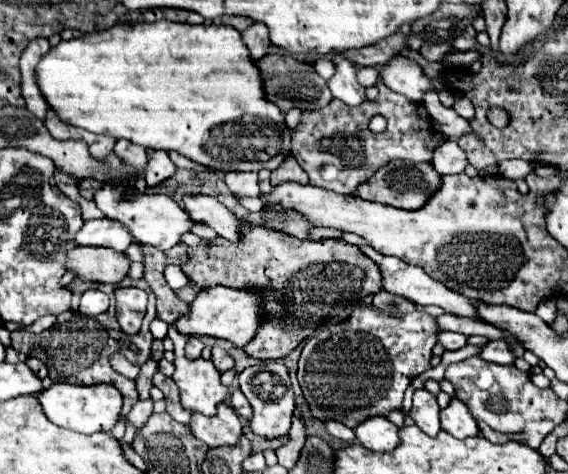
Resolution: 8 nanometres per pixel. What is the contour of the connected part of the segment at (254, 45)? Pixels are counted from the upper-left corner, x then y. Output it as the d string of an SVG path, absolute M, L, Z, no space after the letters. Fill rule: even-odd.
M255 22L253 26L249 26L243 34L241 34L247 50L249 50L249 56L251 60L259 60L261 56L267 54L267 48L271 46L269 42L269 34L267 34L267 26Z

